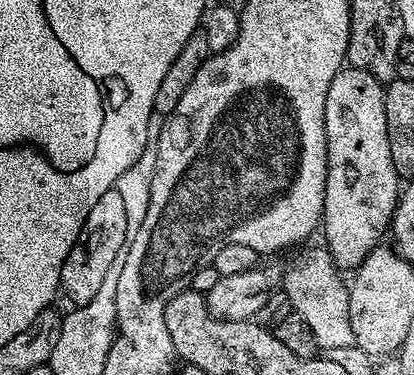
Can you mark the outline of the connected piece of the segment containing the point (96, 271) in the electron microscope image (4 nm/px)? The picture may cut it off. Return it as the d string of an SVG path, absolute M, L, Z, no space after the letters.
M115 188L106 191L106 195L102 195L102 199L94 203L94 207L90 207L90 215L86 215L86 223L70 255L66 255L66 263L62 263L60 293L68 296L73 306L84 305L90 299L94 299L94 294L97 293L98 287L102 287L102 282L106 280L110 267L114 267L114 263L121 260L129 237L122 198Z

